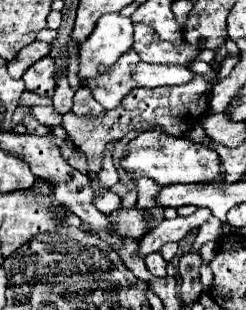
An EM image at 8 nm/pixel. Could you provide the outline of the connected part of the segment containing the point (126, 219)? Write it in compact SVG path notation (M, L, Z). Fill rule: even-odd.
M137 205L125 209L125 207L119 207L111 213L111 219L113 223L113 231L119 231L119 235L125 235L125 237L133 237L133 239L141 239L147 229L145 229L145 223L141 219L141 209Z

